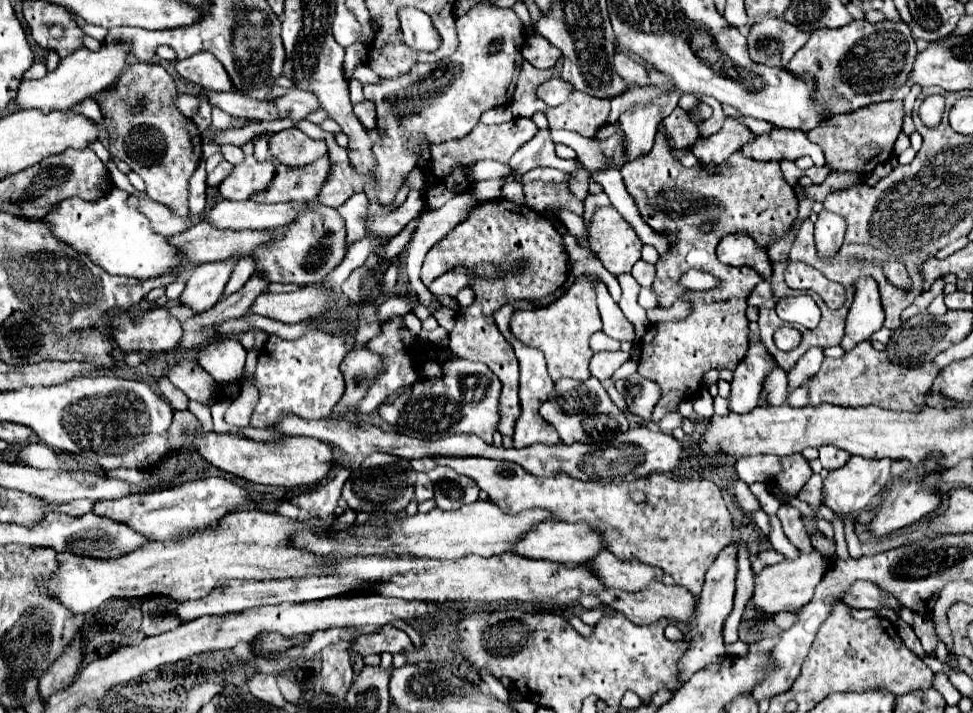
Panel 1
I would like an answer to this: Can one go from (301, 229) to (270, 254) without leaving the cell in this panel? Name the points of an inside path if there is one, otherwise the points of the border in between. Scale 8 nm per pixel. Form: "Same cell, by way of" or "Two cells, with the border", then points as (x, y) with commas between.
Same cell, by way of (280, 244)

